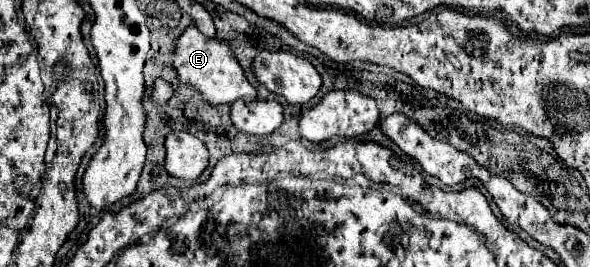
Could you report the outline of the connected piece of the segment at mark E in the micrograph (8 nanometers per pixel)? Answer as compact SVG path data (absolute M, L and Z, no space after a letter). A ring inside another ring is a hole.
M195 23L189 25L185 29L185 33L177 39L175 53L173 53L173 65L175 65L179 79L183 83L189 83L197 91L201 91L205 101L209 101L213 105L233 103L237 99L243 99L249 103L249 101L255 101L255 97L257 97L257 89L247 79L243 67L239 65L239 61L235 57L233 47L219 37L213 37L213 39L203 37L203 33L199 33Z

